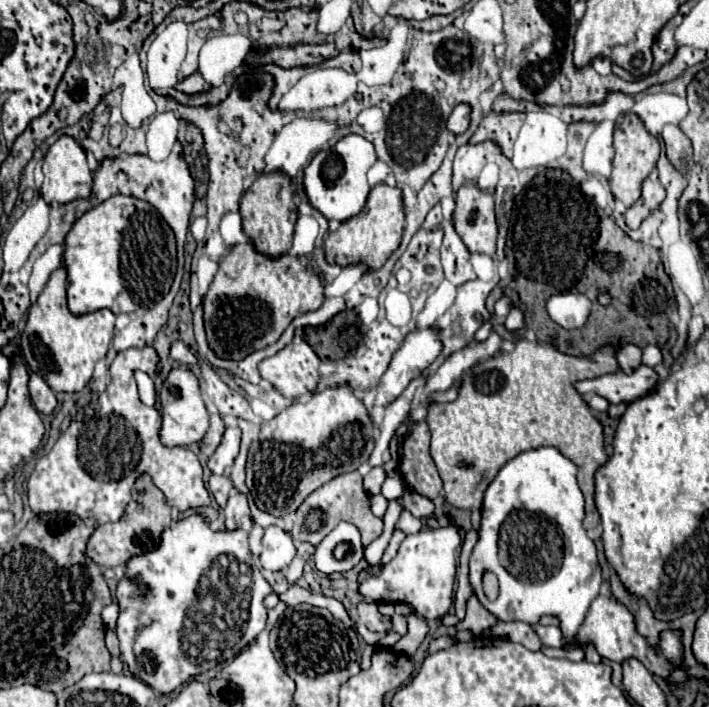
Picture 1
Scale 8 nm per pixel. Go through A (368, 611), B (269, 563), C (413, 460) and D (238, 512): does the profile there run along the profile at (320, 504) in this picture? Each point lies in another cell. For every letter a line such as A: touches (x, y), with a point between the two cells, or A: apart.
A: apart
B: touches (291, 536)
C: apart
D: apart

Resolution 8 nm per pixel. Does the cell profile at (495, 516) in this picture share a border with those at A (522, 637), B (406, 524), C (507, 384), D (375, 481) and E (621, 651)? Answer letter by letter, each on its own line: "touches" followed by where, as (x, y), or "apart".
A: touches (514, 620)
B: apart
C: touches (563, 456)
D: apart
E: touches (583, 623)

